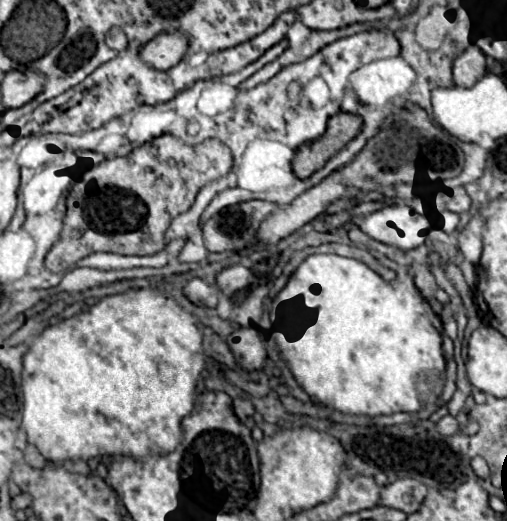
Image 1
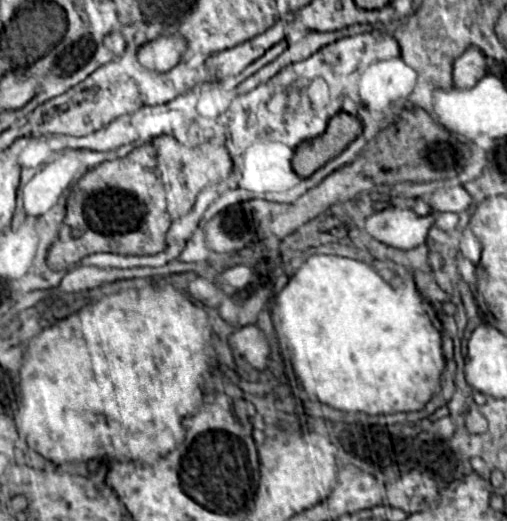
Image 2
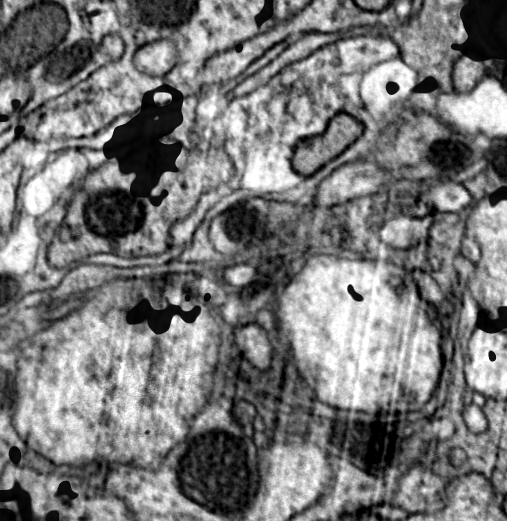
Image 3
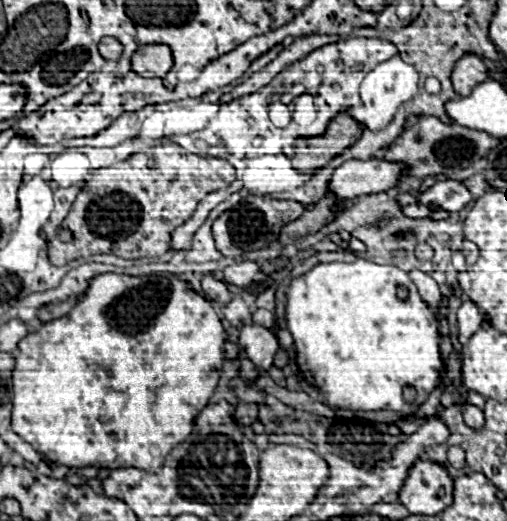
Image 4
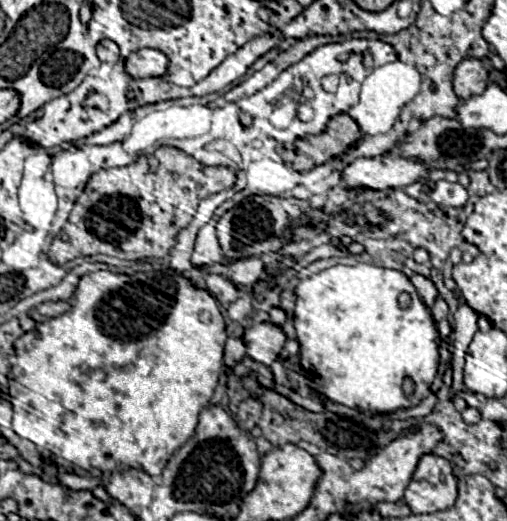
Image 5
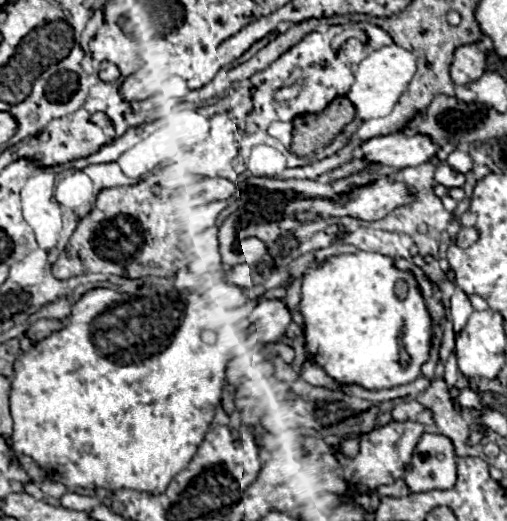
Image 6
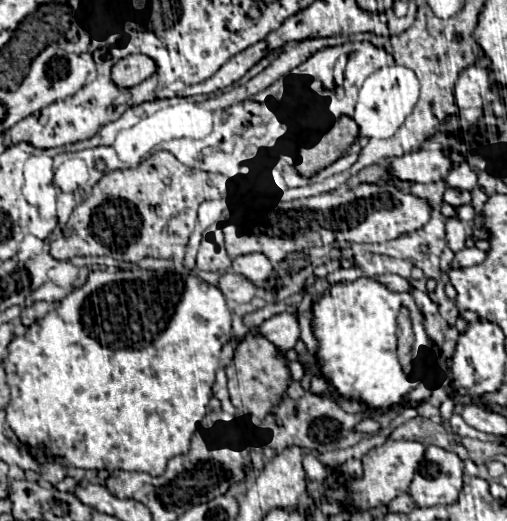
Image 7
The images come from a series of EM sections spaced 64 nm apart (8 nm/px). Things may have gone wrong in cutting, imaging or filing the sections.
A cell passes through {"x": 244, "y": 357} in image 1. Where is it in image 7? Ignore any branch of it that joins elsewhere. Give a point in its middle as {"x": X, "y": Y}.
{"x": 284, "y": 330}

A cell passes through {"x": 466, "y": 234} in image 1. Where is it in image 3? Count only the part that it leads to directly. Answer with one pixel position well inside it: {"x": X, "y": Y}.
{"x": 471, "y": 249}

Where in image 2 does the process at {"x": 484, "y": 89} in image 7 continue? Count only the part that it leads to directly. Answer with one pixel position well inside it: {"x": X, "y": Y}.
{"x": 470, "y": 68}

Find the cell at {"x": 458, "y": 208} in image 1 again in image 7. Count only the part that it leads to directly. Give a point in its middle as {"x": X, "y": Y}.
{"x": 456, "y": 198}

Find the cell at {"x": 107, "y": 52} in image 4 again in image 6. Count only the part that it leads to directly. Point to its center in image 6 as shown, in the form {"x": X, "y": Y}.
{"x": 108, "y": 72}

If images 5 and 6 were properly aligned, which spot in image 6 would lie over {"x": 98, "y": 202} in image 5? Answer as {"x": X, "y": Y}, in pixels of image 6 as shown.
{"x": 101, "y": 220}

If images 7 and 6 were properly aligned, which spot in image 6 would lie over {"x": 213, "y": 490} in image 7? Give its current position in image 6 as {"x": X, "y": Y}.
{"x": 216, "y": 508}

